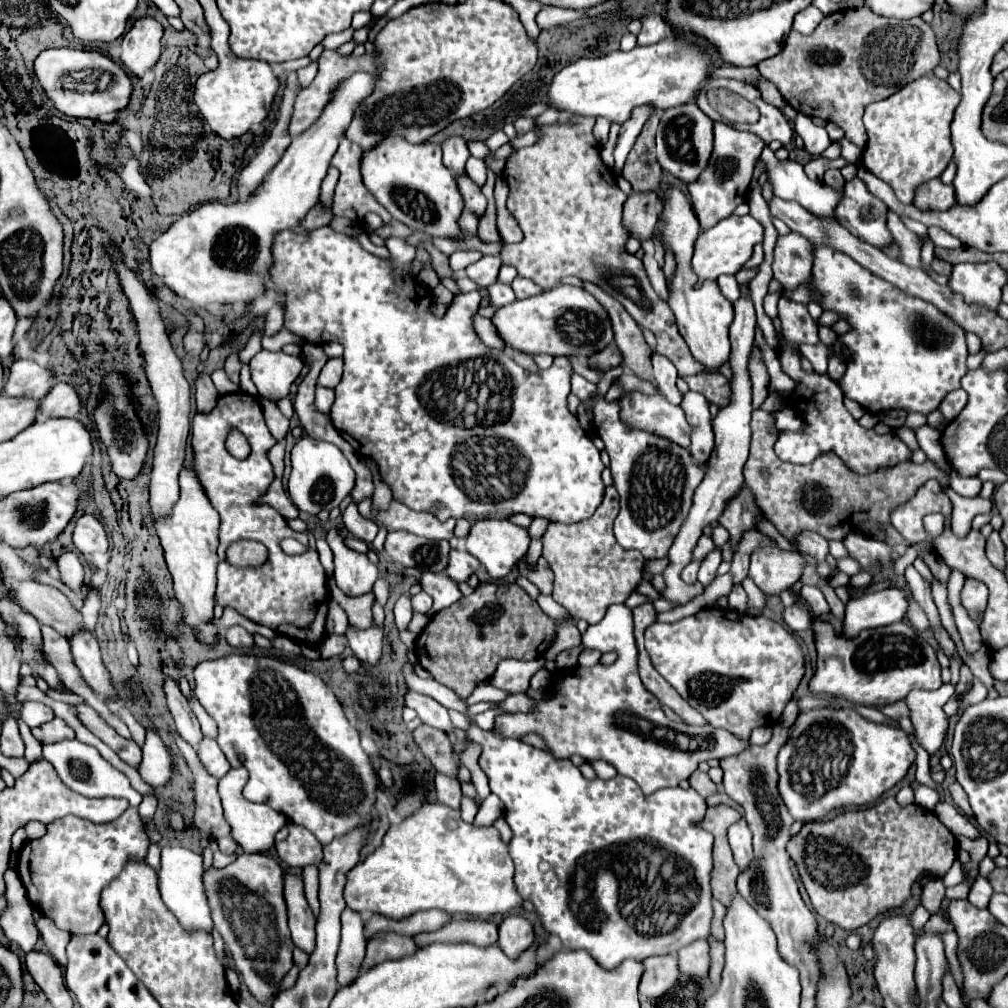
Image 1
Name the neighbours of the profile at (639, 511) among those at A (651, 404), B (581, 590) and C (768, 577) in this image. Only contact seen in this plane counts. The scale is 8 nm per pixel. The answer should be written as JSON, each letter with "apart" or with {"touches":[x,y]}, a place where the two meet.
{"A":{"touches":[646,429]},"B":{"touches":[613,532]},"C":"apart"}

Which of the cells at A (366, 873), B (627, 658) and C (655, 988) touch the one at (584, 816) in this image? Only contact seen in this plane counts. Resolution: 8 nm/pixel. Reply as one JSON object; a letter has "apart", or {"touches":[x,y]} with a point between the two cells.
{"A":{"touches":[513,873]},"B":{"touches":[641,788]},"C":{"touches":[658,955]}}

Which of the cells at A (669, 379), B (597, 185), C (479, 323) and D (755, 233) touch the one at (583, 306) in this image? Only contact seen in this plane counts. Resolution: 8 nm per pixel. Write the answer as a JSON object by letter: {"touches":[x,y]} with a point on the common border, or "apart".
{"A":"apart","B":{"touches":[551,288]},"C":{"touches":[496,332]},"D":"apart"}

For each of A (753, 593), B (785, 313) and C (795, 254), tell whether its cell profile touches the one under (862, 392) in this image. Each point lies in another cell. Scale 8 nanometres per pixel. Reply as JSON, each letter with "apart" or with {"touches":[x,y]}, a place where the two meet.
{"A":"apart","B":{"touches":[793,300]},"C":{"touches":[811,273]}}

